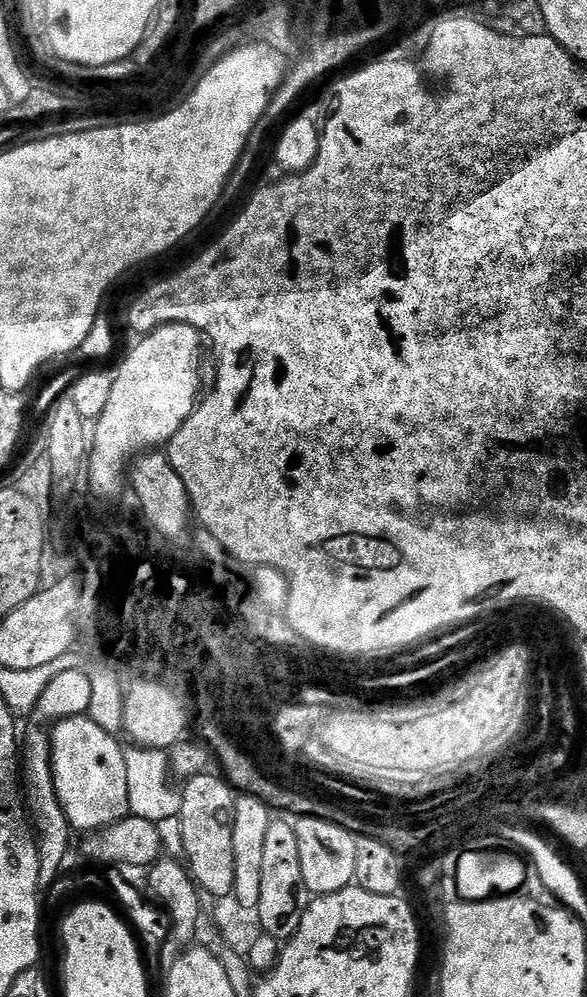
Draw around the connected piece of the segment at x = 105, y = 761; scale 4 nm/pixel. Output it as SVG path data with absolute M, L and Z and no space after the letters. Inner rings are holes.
M83 714L66 717L51 725L53 782L71 827L78 833L95 834L101 828L125 819L128 787L126 786L125 749L99 724Z

